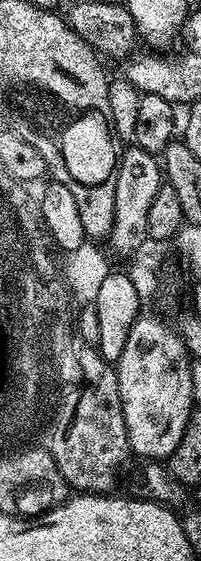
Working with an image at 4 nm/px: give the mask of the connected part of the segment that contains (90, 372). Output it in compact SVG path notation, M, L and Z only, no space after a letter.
M82 347L79 353L79 364L82 366L83 387L80 389L81 397L77 407L73 430L79 432L79 464L73 460L73 464L63 464L64 477L69 483L70 489L81 494L109 494L114 491L113 482L117 478L117 467L131 456L129 439L127 438L127 426L123 418L123 402L119 394L119 382L117 381L117 369L101 357L96 347Z

